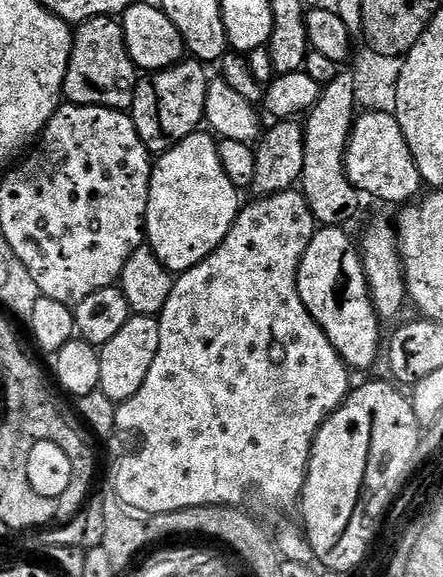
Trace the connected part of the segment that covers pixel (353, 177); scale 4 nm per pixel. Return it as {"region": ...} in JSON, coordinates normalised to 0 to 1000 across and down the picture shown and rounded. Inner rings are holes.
{"region":[[[822,191],[792,222],[788,255],[795,263],[810,262],[810,269],[792,265],[783,272],[783,305],[804,331],[822,340],[840,338],[865,352],[898,355],[916,355],[948,336],[946,324],[957,322],[957,314],[932,279],[932,265],[923,265],[914,231],[905,231],[905,217],[889,199]]]}

